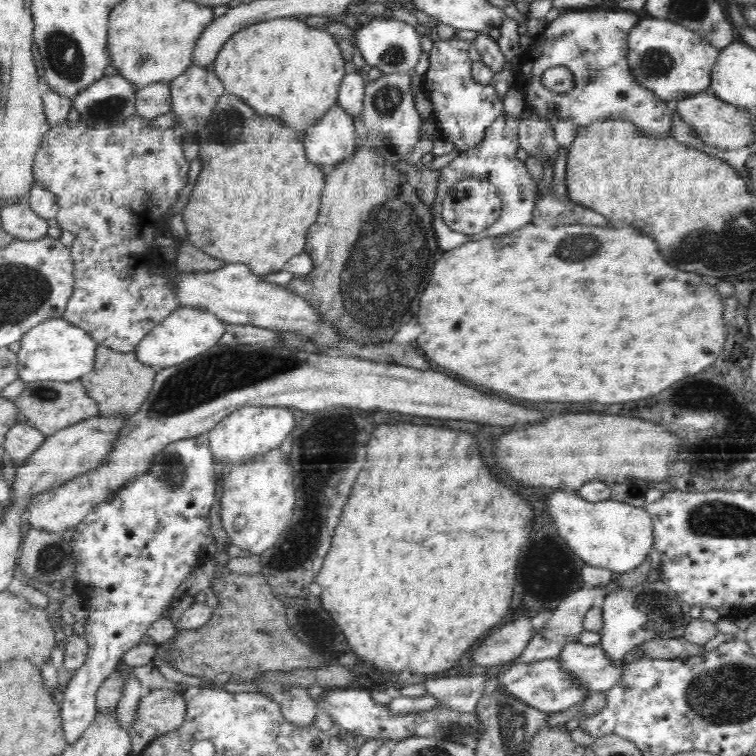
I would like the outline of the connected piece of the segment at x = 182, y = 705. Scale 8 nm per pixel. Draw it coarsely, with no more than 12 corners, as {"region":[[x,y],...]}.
{"region":[[154,689],[142,696],[130,726],[131,754],[182,726],[181,693]]}

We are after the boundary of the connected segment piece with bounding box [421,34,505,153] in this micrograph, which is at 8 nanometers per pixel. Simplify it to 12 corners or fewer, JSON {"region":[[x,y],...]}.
{"region":[[434,42],[421,90],[441,140],[474,148],[505,116],[472,44]]}

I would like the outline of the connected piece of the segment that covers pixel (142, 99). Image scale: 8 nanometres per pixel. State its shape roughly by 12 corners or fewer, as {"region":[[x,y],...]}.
{"region":[[170,83],[136,93],[135,115],[152,120],[171,112]]}

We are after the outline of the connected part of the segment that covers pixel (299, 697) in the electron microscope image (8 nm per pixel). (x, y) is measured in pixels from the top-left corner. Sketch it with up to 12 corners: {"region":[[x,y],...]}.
{"region":[[284,687],[276,699],[286,720],[313,726],[319,710],[307,689]]}

